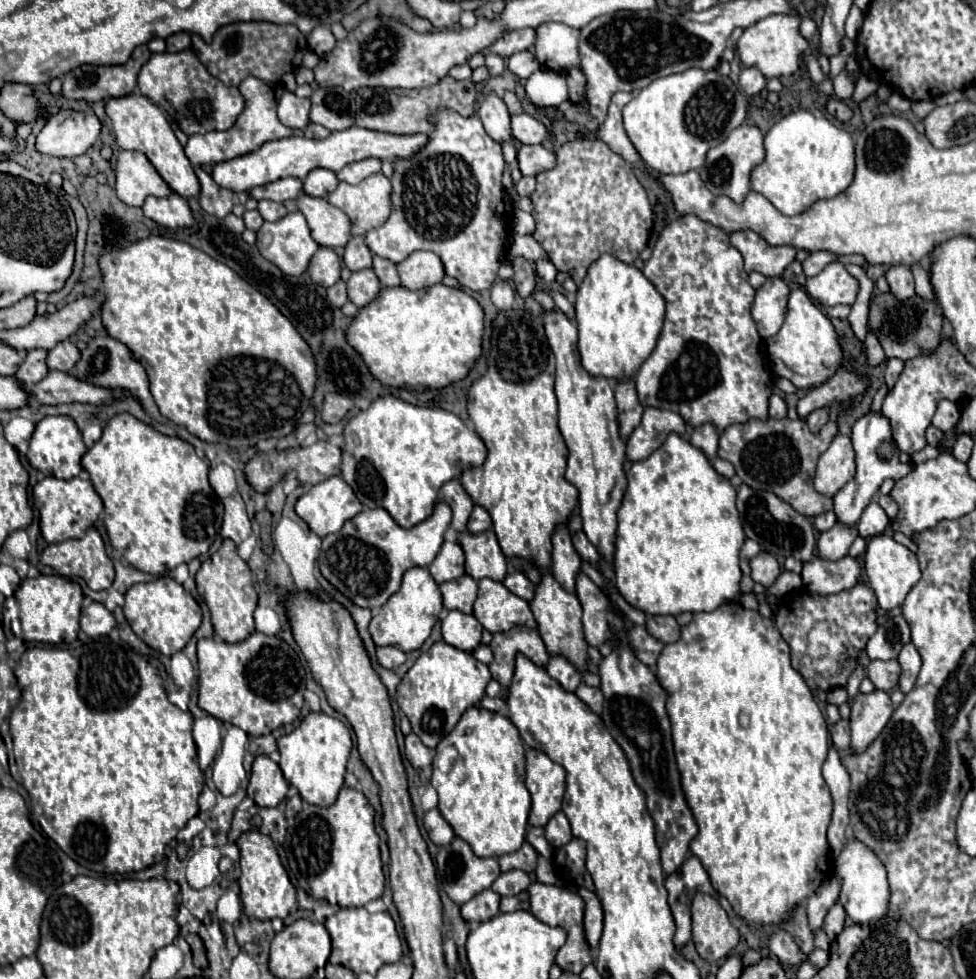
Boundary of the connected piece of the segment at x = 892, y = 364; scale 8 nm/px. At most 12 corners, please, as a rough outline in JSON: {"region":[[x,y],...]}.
{"region":[[891,358],[885,370],[885,384],[889,390],[901,376],[905,362]]}

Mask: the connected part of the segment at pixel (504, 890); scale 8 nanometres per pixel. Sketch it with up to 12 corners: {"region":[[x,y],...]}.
{"region":[[509,870],[493,882],[501,896],[517,896],[531,880],[523,870]]}

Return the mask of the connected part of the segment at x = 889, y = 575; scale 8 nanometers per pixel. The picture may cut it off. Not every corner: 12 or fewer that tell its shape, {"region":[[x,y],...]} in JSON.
{"region":[[891,534],[869,540],[865,574],[883,610],[921,580],[917,556]]}

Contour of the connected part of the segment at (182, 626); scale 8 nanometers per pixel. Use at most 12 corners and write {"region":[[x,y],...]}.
{"region":[[171,576],[133,584],[122,609],[165,656],[201,624],[199,604]]}

